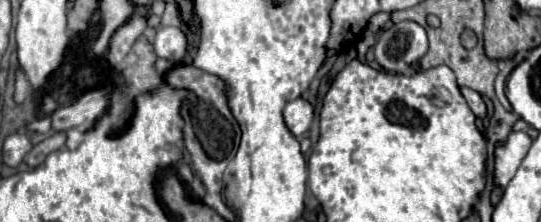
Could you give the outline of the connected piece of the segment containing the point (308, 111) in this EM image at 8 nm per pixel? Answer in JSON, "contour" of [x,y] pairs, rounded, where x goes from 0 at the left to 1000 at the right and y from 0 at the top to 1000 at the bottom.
{"contour":[[[547,441],[525,486],[525,550],[543,613],[558,613],[569,595],[580,532],[580,486],[562,441]]]}

